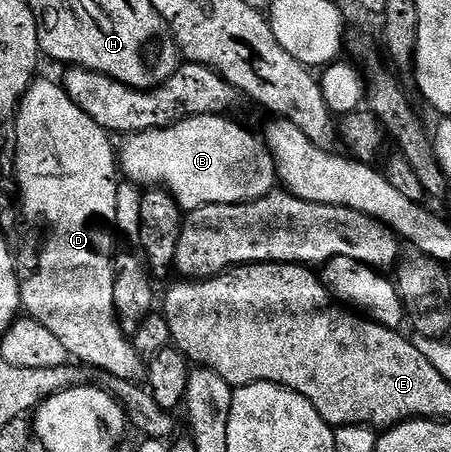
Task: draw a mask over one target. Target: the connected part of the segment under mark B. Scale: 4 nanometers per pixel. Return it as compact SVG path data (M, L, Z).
M202 114L172 126L130 135L117 154L126 181L139 188L168 190L187 212L202 206L252 202L272 193L277 175L266 141L229 119L221 114Z

